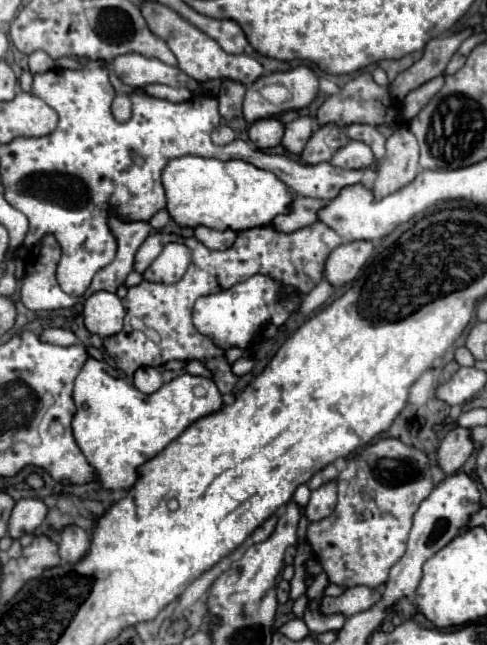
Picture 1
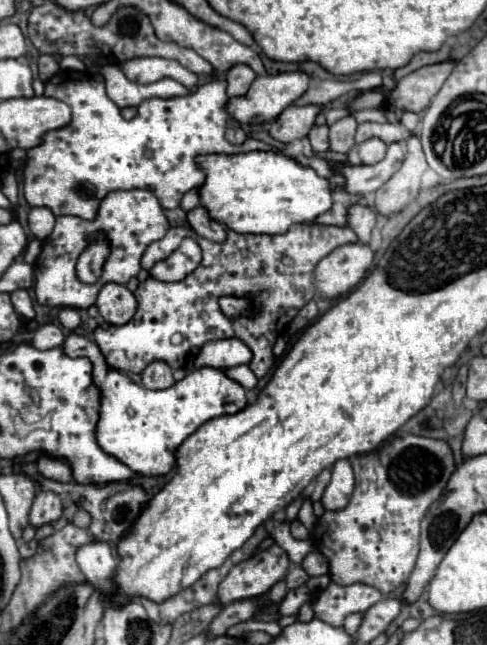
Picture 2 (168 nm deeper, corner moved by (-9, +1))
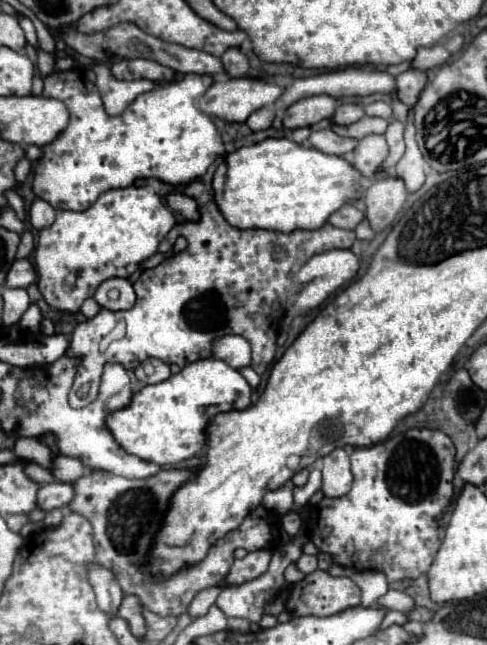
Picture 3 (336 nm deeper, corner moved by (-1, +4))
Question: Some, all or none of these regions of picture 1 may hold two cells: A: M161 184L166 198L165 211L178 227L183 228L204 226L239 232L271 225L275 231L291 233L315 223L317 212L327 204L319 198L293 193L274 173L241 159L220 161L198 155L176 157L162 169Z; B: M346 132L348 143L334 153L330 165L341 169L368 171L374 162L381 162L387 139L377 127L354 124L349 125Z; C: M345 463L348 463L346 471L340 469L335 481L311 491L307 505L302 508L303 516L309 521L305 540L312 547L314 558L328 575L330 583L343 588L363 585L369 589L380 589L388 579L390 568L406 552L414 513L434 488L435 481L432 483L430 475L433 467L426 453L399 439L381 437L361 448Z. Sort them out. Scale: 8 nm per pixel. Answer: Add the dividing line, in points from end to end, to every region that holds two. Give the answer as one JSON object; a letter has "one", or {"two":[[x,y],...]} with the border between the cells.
{"A":{"two":[[294,193],[289,203],[288,211],[278,214],[270,222],[271,224]]},"B":{"two":[[349,140],[362,140],[369,147],[375,161]]},"C":{"two":[[335,481],[335,507],[326,517],[309,522]]}}

